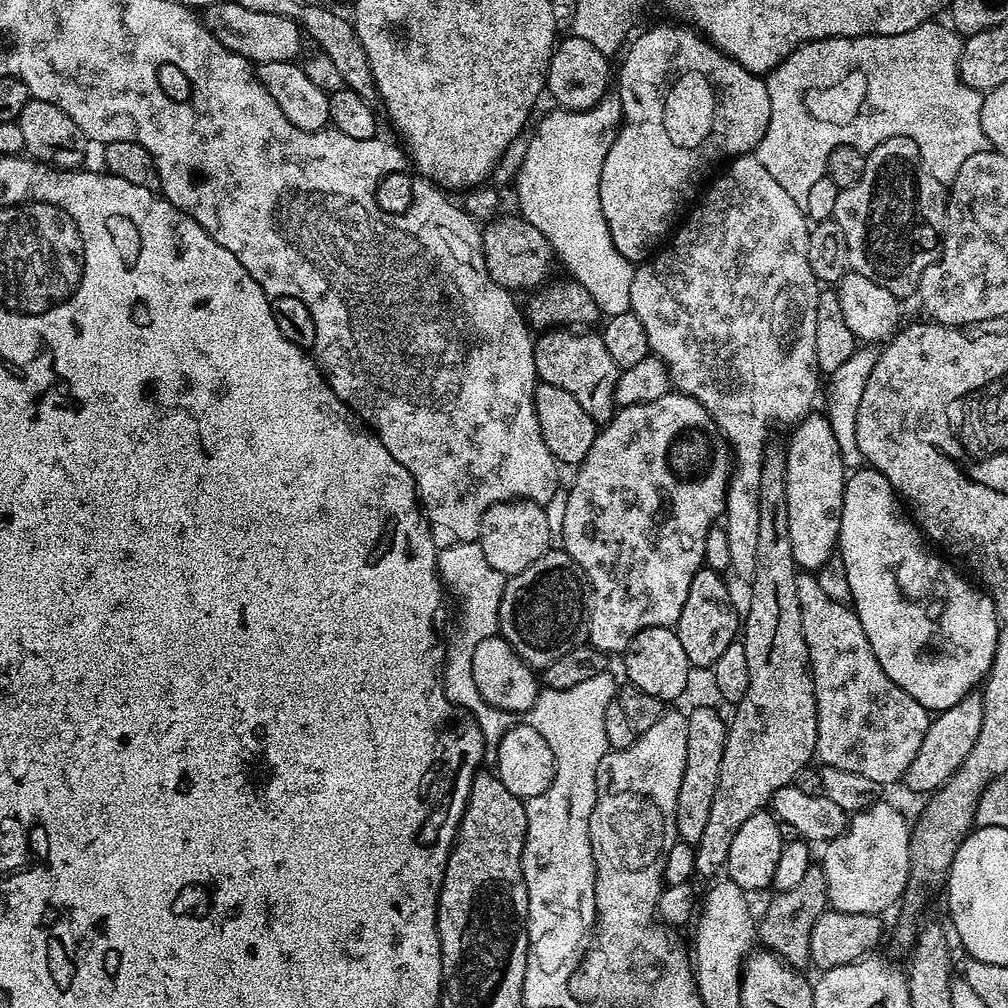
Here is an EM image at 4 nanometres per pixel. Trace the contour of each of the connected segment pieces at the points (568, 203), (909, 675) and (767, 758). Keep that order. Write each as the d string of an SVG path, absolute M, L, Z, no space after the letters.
M609 94L604 96L597 102L593 108L586 110L570 110L569 108L557 107L556 112L552 112L548 116L548 124L552 128L556 128L556 132L560 136L568 136L568 160L556 160L556 136L552 132L548 132L545 136L537 138L533 144L528 144L524 148L524 161L520 164L520 173L516 176L516 200L520 203L518 208L519 215L530 222L530 226L538 226L538 230L542 230L542 234L546 234L546 238L552 243L552 251L555 255L564 262L568 267L567 272L571 279L577 280L585 290L590 294L590 298L594 298L596 303L597 313L603 314L605 317L613 316L614 314L626 314L630 310L630 286L634 282L634 274L636 268L633 261L627 260L618 254L618 246L614 246L614 238L610 238L610 226L606 224L606 218L602 212L602 202L600 201L600 183L602 182L602 162L606 162L606 154L610 154L610 146L614 146L616 135L620 133L620 125L624 118L622 110L622 102L619 95Z
M861 466L845 479L838 554L844 559L846 578L850 582L851 603L855 607L856 617L862 622L862 630L866 630L866 638L874 650L874 658L878 658L878 666L882 666L882 670L886 670L886 675L890 678L890 682L902 686L902 690L906 690L906 694L910 694L910 698L917 700L923 708L943 710L954 706L954 702L961 700L967 692L973 691L987 677L990 666L994 662L994 650L998 646L998 634L1000 633L1002 621L997 616L996 604L987 591L981 590L971 579L968 579L969 581L963 580L947 564L949 561L943 555L940 555L941 557L935 556L931 550L933 551L926 543L925 537L914 523L911 515L906 511L905 505L902 503L898 493L893 490L890 482L877 468Z
M776 442L764 450L762 482L758 490L758 558L750 581L752 593L748 596L748 616L742 620L742 643L746 650L746 663L750 666L750 686L735 705L736 717L728 724L728 741L722 754L722 770L718 790L714 790L714 803L710 806L710 819L706 822L699 844L695 845L695 875L721 875L728 863L730 842L738 834L738 826L755 812L765 811L771 805L772 796L779 788L793 783L798 770L811 765L816 756L818 714L816 695L812 685L812 669L808 666L808 647L802 634L802 610L798 606L798 569L790 542L790 514L786 510L786 452Z

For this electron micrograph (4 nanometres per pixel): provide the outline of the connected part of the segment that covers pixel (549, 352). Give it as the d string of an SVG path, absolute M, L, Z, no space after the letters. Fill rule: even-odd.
M568 328L544 330L535 337L532 349L537 377L543 383L566 390L577 400L578 406L582 406L582 410L590 414L590 418L597 426L603 426L617 411L614 390L622 370L606 351L603 335L599 331L592 331L596 330Z

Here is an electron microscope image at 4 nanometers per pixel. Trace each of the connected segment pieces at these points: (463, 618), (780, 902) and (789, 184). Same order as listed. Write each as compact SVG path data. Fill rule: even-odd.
M476 542L470 544L454 544L449 552L444 552L436 558L436 571L441 572L444 564L448 564L448 576L443 583L447 591L458 601L460 610L459 635L476 636L476 644L483 639L497 635L500 626L500 603L504 593L504 581L506 576L490 566L486 560L482 548ZM463 598L468 600L460 600Z
M809 866L802 882L794 886L794 890L776 892L773 900L769 902L764 917L758 920L758 940L769 952L781 956L793 968L803 969L811 961L810 932L814 922L829 907L828 890L823 867Z
M929 22L914 26L914 30L906 30L906 34L890 34L889 36L835 36L825 40L811 40L798 50L790 53L777 68L767 73L766 83L770 94L770 126L766 126L766 134L762 142L756 147L754 155L766 170L770 170L770 175L778 181L778 186L794 198L794 202L799 208L805 209L809 197L809 189L813 183L825 176L827 170L827 158L836 146L842 143L857 147L858 150L867 154L874 146L878 146L883 140L889 140L895 136L905 136L910 138L918 146L920 157L924 165L938 178L938 182L945 186L951 186L958 170L962 170L962 162L970 158L970 154L978 154L989 147L986 134L982 130L982 102L984 96L976 88L966 86L960 81L960 49L962 40L959 35L947 23Z

